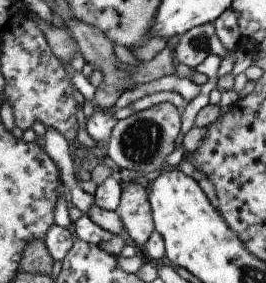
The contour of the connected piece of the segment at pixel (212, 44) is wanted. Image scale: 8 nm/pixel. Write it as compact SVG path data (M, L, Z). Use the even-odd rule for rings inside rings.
M205 23L179 35L177 44L173 47L173 57L175 63L194 68L210 53L222 57L224 51L226 49L216 38L212 24Z

